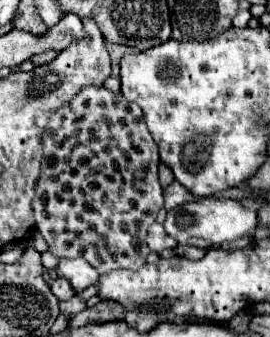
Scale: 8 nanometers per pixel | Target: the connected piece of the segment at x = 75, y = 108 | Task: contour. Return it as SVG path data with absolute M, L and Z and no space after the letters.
M83 87L43 127L41 173L31 205L35 227L45 237L49 251L55 257L83 257L101 275L115 269L143 267L149 255L145 235L163 207L163 189L157 177L159 163L159 147L145 125L141 107L105 87Z

